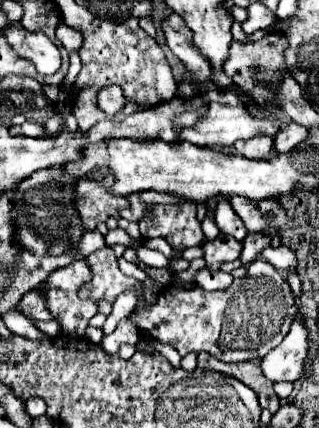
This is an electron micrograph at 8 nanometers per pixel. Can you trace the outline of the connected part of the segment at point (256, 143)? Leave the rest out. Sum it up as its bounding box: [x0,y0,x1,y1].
[233,134,273,160]

